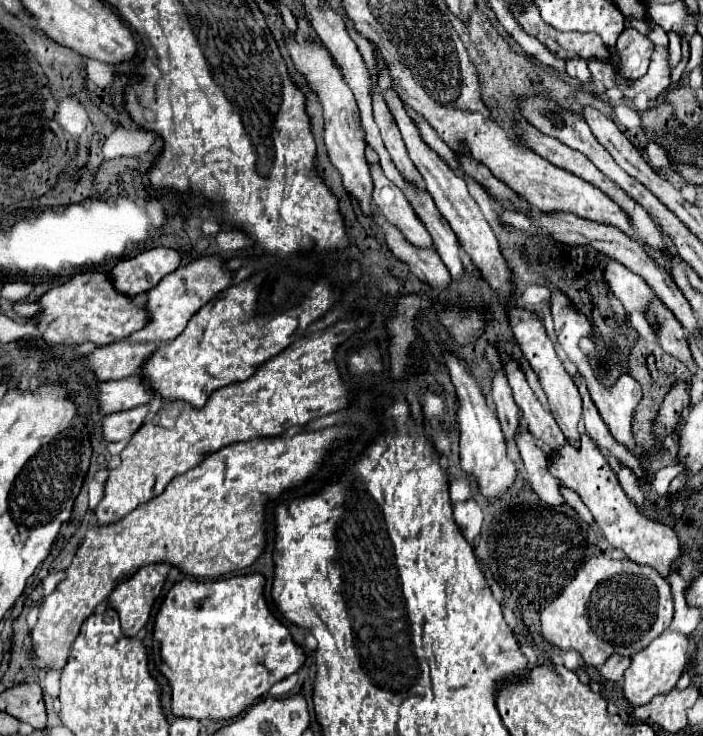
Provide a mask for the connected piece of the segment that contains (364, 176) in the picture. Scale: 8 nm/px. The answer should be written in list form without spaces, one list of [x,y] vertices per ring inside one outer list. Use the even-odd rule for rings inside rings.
[[[283,29],[283,39],[285,39],[285,47],[295,63],[295,69],[305,77],[307,87],[317,95],[317,99],[323,107],[323,119],[325,119],[323,141],[327,147],[329,161],[341,173],[345,189],[351,191],[359,199],[365,213],[371,213],[371,209],[373,209],[373,205],[371,205],[371,175],[369,175],[369,165],[365,159],[365,137],[363,137],[363,131],[359,125],[359,109],[355,105],[351,89],[343,81],[341,71],[335,65],[333,57],[319,41],[307,39],[303,43],[299,43],[297,33],[291,29]]]

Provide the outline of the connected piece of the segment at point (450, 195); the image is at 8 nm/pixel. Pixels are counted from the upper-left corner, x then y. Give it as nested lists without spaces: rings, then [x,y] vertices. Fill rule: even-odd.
[[[377,53],[377,63],[379,63],[379,67],[381,67],[381,75],[379,75],[379,85],[377,85],[377,87],[379,87],[379,91],[383,93],[383,97],[385,97],[387,105],[389,105],[389,109],[391,109],[391,113],[393,113],[397,125],[399,125],[399,129],[401,129],[401,135],[403,135],[403,141],[405,141],[405,145],[407,145],[409,157],[411,157],[411,161],[415,163],[415,167],[417,167],[417,171],[421,173],[421,177],[425,179],[425,185],[427,185],[429,195],[433,197],[433,201],[435,201],[435,205],[437,205],[437,209],[439,209],[439,213],[441,213],[443,219],[451,225],[451,229],[455,231],[455,235],[457,235],[457,239],[461,241],[463,249],[469,253],[471,261],[473,261],[473,263],[477,265],[477,269],[483,273],[483,277],[487,279],[487,283],[499,293],[499,297],[501,297],[503,301],[509,301],[509,299],[511,299],[511,293],[513,293],[513,283],[509,281],[509,269],[507,269],[507,263],[505,263],[505,259],[503,259],[503,255],[501,255],[501,251],[499,251],[499,243],[497,243],[497,239],[495,239],[495,233],[491,231],[491,227],[489,227],[487,219],[483,217],[483,213],[481,213],[479,205],[475,203],[475,199],[469,195],[467,185],[465,185],[465,179],[459,177],[445,161],[441,161],[441,157],[439,157],[435,151],[431,151],[431,149],[421,141],[417,127],[413,125],[413,121],[411,121],[411,119],[407,117],[407,113],[405,113],[403,101],[399,99],[399,95],[395,93],[395,89],[391,89],[391,77],[389,77],[389,73],[387,73],[387,69],[385,69],[383,59],[379,57],[379,53]]]

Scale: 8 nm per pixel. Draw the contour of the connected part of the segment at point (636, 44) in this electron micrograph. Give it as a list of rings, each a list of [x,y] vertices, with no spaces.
[[[624,29],[617,40],[616,49],[621,55],[619,69],[627,79],[639,79],[647,73],[653,53],[653,43],[647,35],[637,33],[635,29]]]

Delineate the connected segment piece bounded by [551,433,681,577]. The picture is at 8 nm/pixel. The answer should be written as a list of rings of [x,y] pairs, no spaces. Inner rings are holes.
[[[583,433],[581,449],[571,449],[571,445],[567,445],[567,449],[563,449],[563,457],[551,457],[551,475],[557,477],[565,487],[579,493],[587,509],[593,513],[595,523],[613,547],[619,547],[633,563],[653,567],[661,577],[669,577],[675,561],[681,557],[681,543],[675,531],[669,525],[651,521],[639,513],[635,503],[623,493],[617,475],[611,471],[609,463],[589,435]]]

